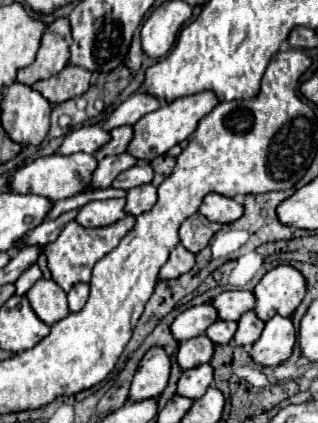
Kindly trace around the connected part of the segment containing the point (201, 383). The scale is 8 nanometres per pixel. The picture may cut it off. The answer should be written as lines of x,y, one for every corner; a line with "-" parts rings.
202,364
190,370
184,370
180,380
178,380
178,394
186,396
186,398
202,398
204,392
208,390
208,386
212,384
212,366
210,364

